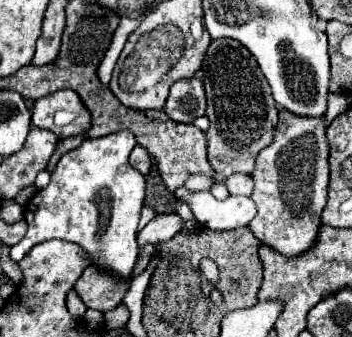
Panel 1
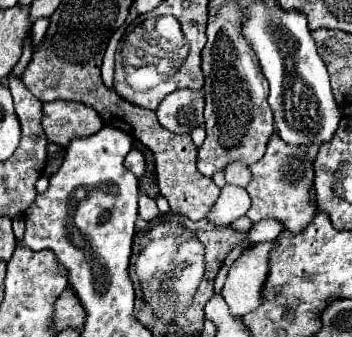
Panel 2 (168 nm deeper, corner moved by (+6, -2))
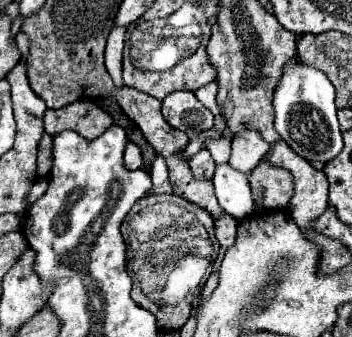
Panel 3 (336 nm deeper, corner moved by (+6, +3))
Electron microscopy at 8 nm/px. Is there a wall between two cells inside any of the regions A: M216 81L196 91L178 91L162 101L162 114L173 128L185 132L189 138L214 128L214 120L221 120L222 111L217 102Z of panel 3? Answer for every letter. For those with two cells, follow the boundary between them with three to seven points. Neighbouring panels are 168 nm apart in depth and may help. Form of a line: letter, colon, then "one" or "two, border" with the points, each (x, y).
A: two, border (194, 91), (194, 95), (215, 117)

